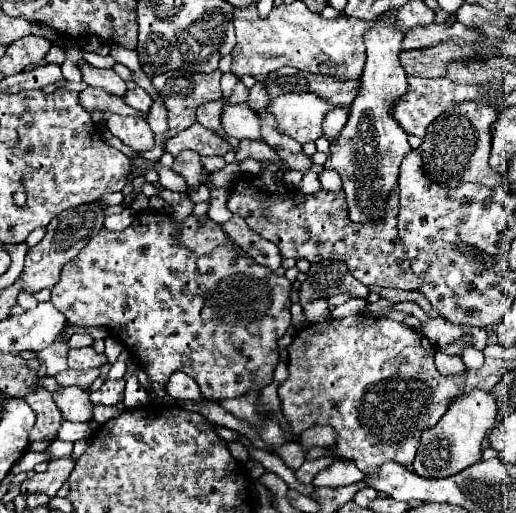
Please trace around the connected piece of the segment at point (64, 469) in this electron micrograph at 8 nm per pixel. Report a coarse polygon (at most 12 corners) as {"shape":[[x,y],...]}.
{"shape":[[72,457],[50,461],[22,483],[20,495],[56,497],[74,469]]}

